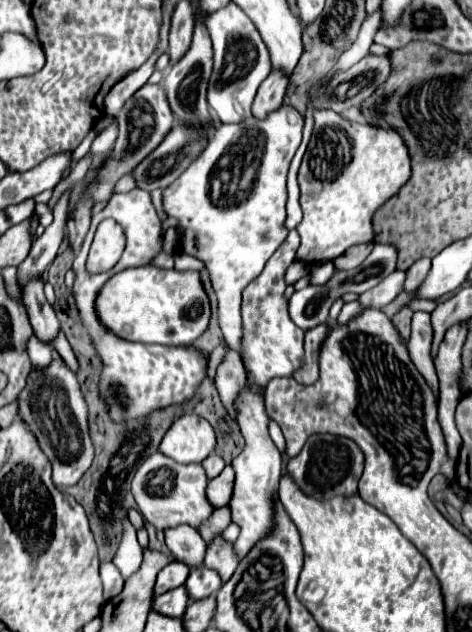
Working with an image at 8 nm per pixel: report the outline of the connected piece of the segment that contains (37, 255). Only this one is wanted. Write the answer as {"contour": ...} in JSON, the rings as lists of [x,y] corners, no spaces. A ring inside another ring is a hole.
{"contour":[[[66,190],[60,196],[60,200],[54,206],[54,222],[32,244],[32,250],[30,250],[28,258],[18,266],[20,286],[24,286],[28,280],[34,280],[56,258],[56,252],[58,252],[58,248],[60,248],[60,244],[66,236],[66,222],[68,222],[68,214],[70,214],[70,208],[68,208],[70,192],[72,190]]]}

